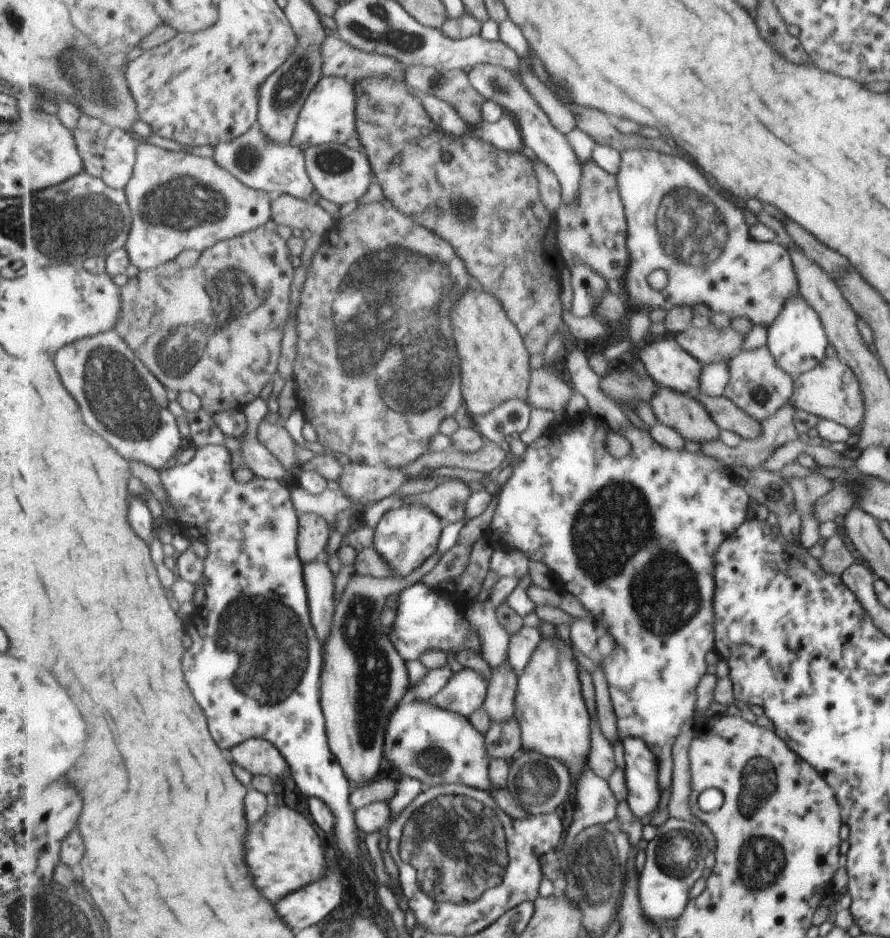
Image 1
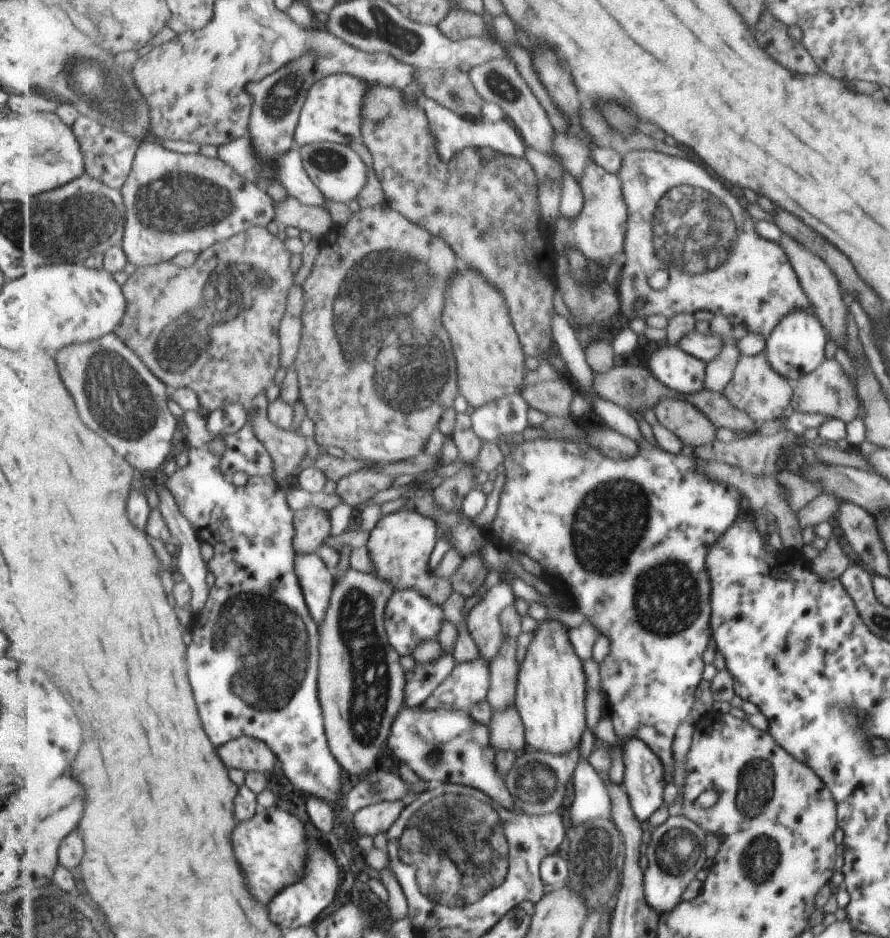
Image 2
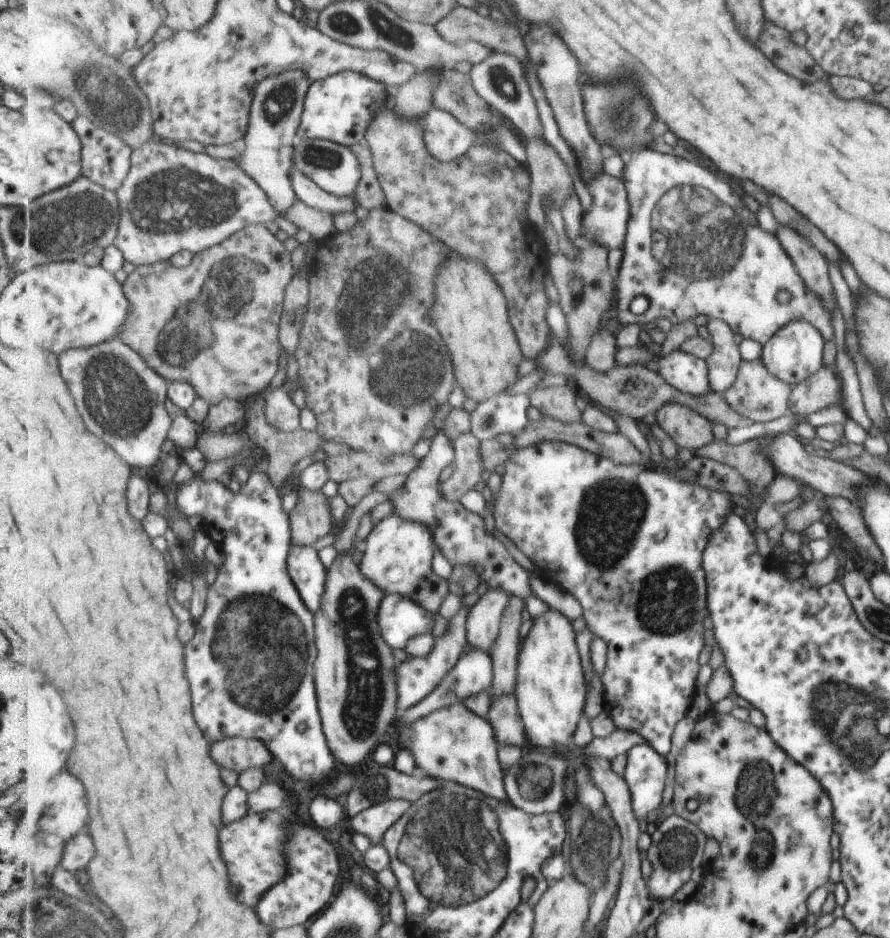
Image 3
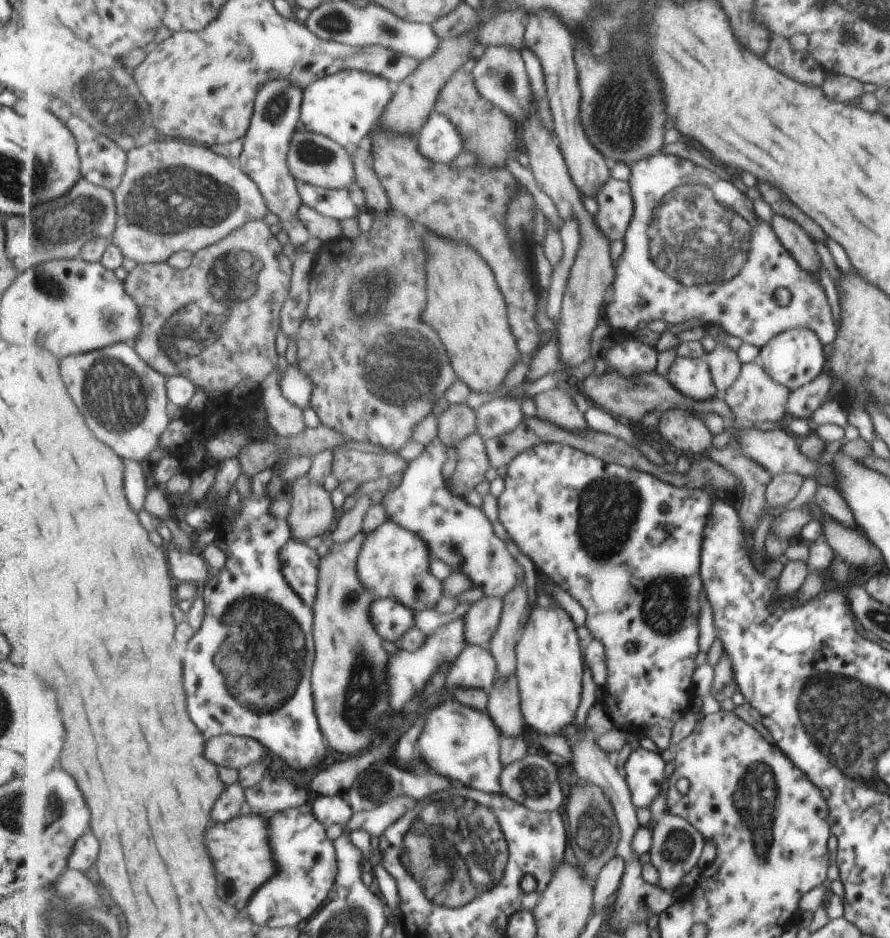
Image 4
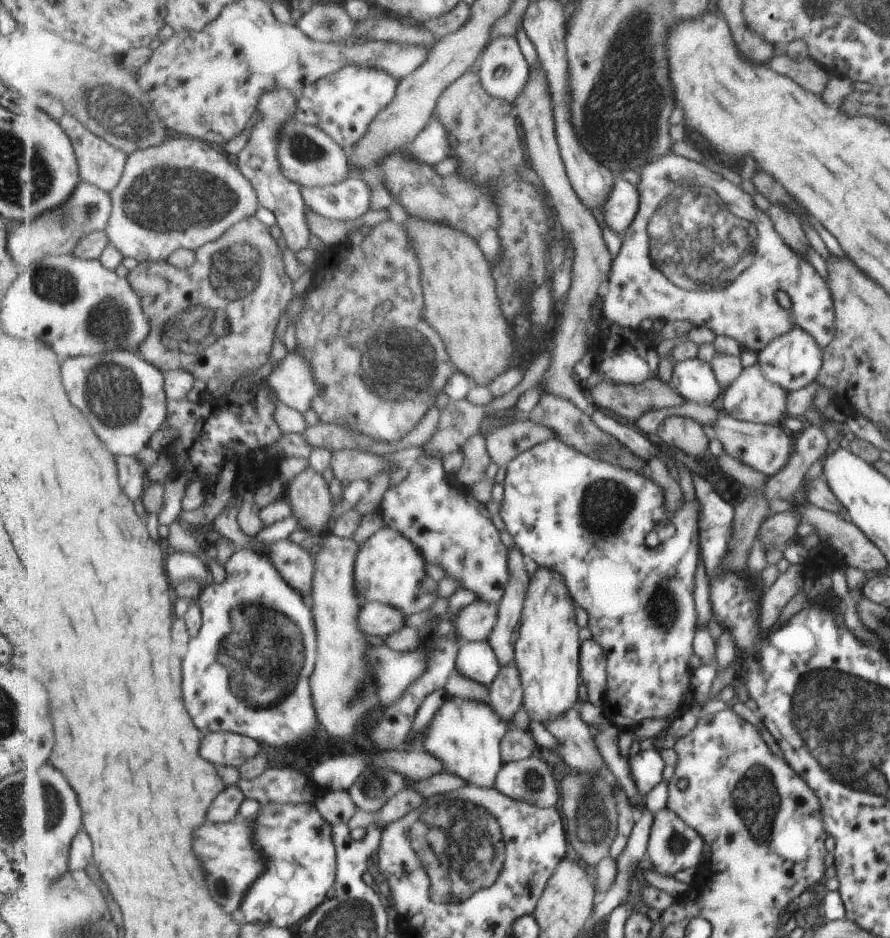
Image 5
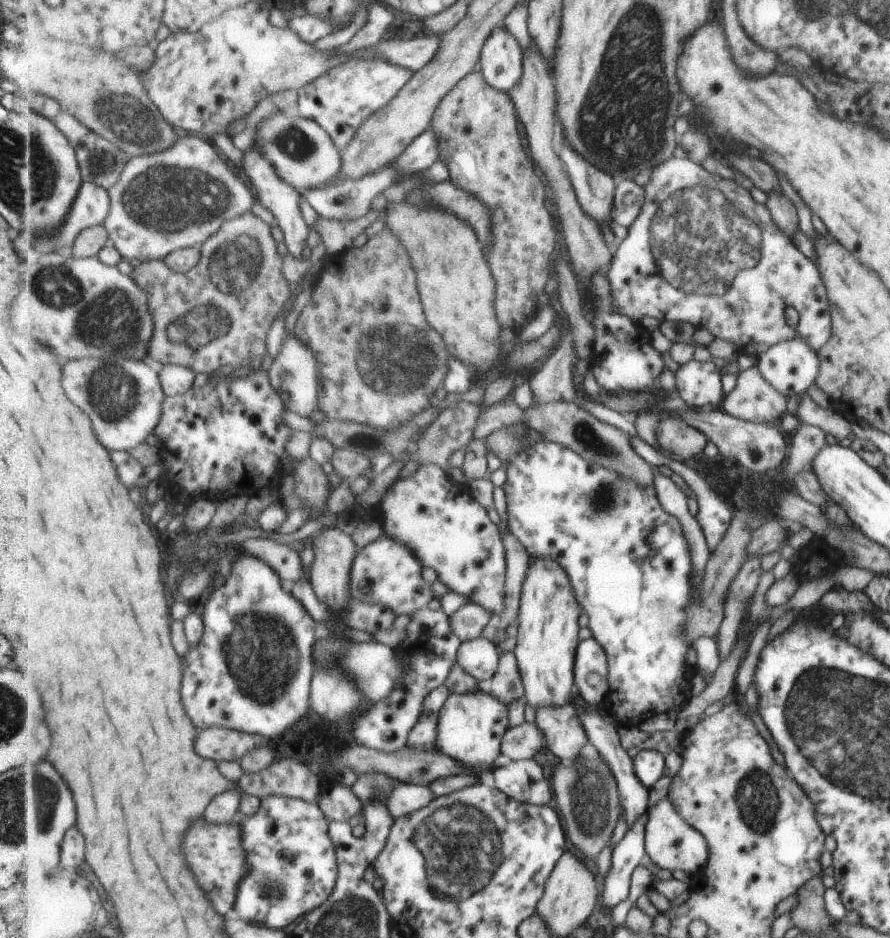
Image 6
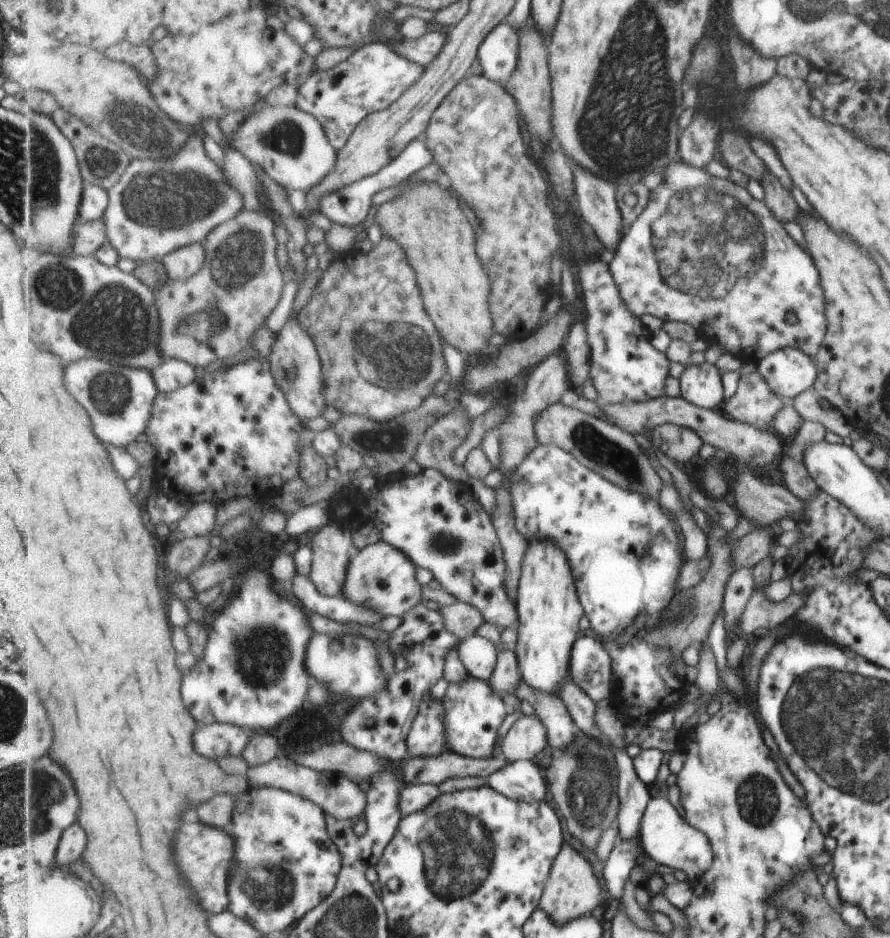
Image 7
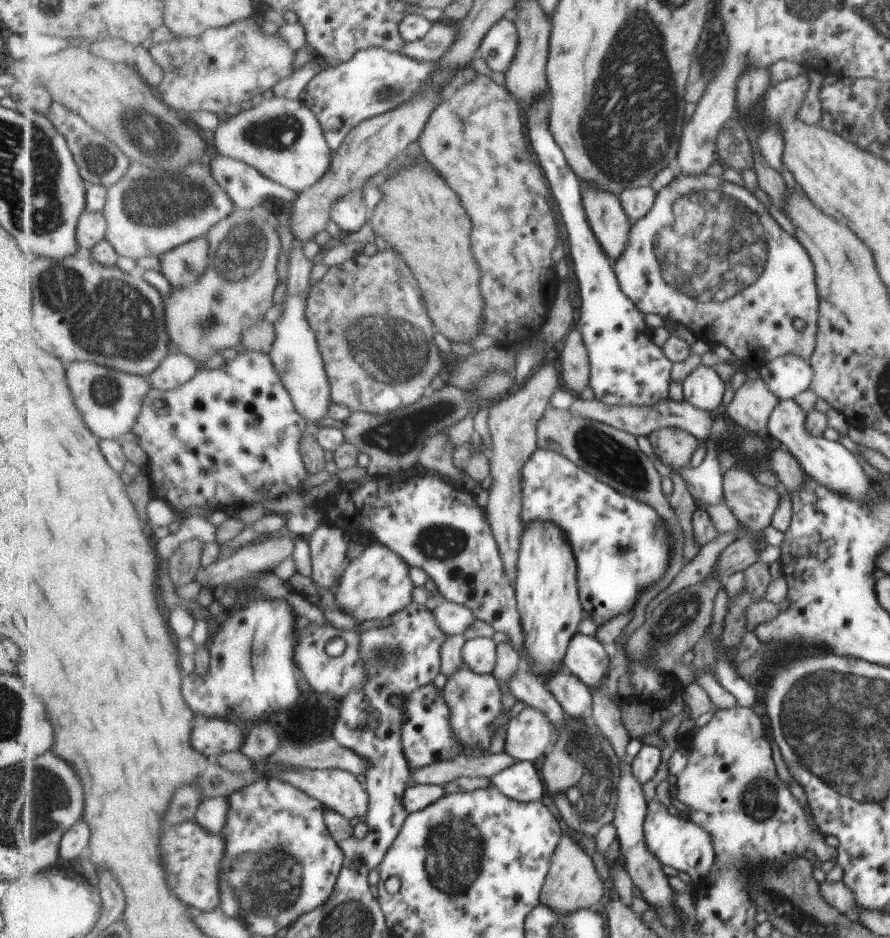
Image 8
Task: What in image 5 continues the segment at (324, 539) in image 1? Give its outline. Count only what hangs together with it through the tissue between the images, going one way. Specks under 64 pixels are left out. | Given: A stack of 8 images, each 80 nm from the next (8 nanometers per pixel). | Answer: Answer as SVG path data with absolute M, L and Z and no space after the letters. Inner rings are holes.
M308 466L301 471L288 487L285 497L292 504L294 514L300 520L300 526L308 529L312 535L325 525L331 526L333 496L323 474Z

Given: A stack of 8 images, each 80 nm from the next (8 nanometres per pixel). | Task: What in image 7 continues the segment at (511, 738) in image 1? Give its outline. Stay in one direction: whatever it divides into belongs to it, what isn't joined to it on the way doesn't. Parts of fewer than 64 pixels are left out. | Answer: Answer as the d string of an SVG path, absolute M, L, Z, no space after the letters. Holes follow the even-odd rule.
M501 649L498 661L490 678L491 686L499 693L514 693L522 680L522 670L515 650Z

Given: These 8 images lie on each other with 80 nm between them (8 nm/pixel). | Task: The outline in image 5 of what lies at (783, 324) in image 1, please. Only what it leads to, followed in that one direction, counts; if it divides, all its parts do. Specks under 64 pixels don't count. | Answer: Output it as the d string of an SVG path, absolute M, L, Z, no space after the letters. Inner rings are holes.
M794 327L781 337L775 337L765 349L756 353L756 364L762 367L763 374L771 383L782 387L784 391L796 391L806 387L809 382L813 383L817 372L820 372L822 354L819 354L817 345L818 343L810 334L799 327Z

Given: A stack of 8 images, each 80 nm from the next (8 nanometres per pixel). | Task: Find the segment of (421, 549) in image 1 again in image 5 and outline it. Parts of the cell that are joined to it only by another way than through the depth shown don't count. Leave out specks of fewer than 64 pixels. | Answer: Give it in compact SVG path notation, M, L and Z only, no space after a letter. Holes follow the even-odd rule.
M384 527L360 546L355 565L357 592L363 602L390 604L405 615L428 611L439 596L439 583L426 571L427 562L415 543L399 531Z

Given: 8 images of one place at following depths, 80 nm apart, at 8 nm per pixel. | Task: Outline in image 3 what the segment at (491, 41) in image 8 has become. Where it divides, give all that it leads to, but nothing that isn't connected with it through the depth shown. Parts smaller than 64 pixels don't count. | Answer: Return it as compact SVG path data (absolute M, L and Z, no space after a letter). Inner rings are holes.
M491 51L491 54L483 62L472 64L468 73L475 92L489 104L489 107L505 116L522 139L543 137L544 128L538 104L520 58L503 51Z

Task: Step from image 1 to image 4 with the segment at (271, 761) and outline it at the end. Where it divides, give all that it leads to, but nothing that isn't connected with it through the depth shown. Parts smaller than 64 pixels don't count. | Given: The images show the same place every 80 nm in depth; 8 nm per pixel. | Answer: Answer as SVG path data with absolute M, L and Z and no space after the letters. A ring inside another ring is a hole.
M234 734L219 735L207 742L207 758L211 762L238 771L261 761L267 752L262 742Z

